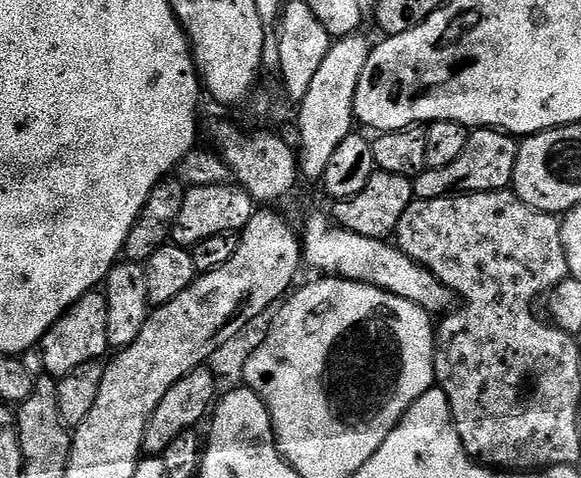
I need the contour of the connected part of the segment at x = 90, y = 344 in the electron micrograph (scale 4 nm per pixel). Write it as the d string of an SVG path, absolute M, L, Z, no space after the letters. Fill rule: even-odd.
M88 291L59 321L51 327L38 344L43 374L59 377L74 373L78 365L86 365L95 359L103 360L109 354L108 330L106 329L106 297L99 291ZM105 354L105 355L104 355Z

